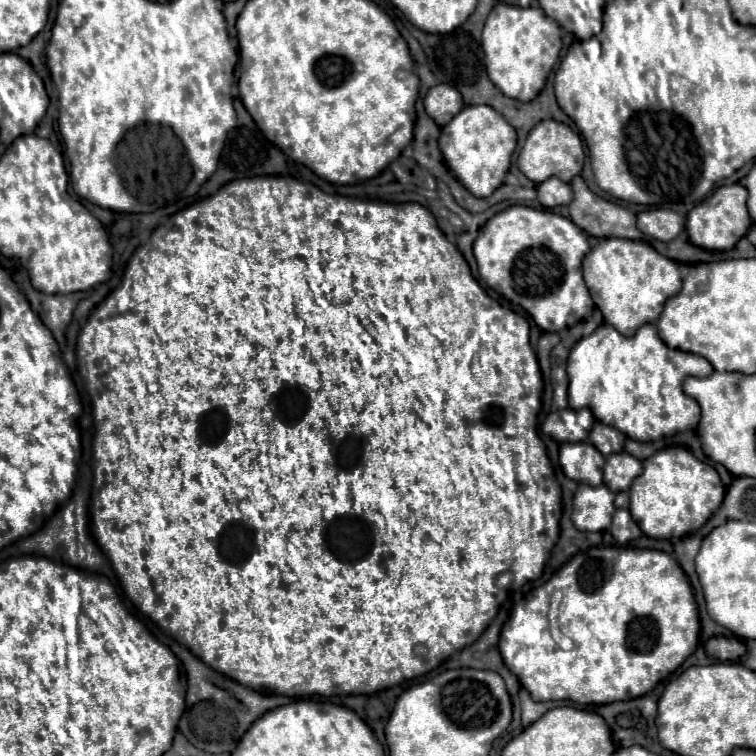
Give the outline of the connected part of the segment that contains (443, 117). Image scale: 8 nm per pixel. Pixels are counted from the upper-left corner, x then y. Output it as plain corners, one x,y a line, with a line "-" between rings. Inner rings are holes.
436,84
428,90
424,98
424,108
430,118
436,120
438,126
448,124
460,110
464,102
460,92
450,84

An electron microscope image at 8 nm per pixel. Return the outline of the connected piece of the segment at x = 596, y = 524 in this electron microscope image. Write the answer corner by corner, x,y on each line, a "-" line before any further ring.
578,484
574,494
574,514
572,522
578,530
584,532
600,532
608,530
614,514
614,492
610,492
604,484
590,486

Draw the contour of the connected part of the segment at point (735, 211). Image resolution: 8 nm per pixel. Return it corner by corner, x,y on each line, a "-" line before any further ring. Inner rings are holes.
742,184
716,188
714,194
702,200
698,206
694,206
686,218
686,232
690,242
706,250
730,250
752,226
750,214
746,210
746,200
748,200
748,192

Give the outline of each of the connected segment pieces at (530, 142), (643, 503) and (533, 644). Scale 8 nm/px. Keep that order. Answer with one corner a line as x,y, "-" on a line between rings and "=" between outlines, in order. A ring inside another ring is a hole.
542,120
538,122
532,132
526,138
526,144
518,156
518,168
522,170
522,174
540,184
552,176
558,176
560,180
570,182
576,174
580,174
584,164
584,148
582,148
582,140
580,136
566,124
556,122
556,120
=
670,446
644,460
644,472
630,488
630,514
646,536
678,540
704,526
722,504
724,492
726,488
710,464
700,462
684,446
=
596,546
586,552
578,552
572,556
562,568
559,568
546,582
522,598
516,604
508,618
508,622
502,628
500,634
500,654
504,658
504,664
518,676
522,686
530,692
532,700
572,700
578,704
608,704
616,700
632,700
638,696
644,696
650,692
660,680
668,678
698,646
698,634
700,634
700,620
696,610
696,600
692,586
688,582
688,576
680,568
680,564
674,560
672,554
662,550
640,550
640,548
626,548
626,546

